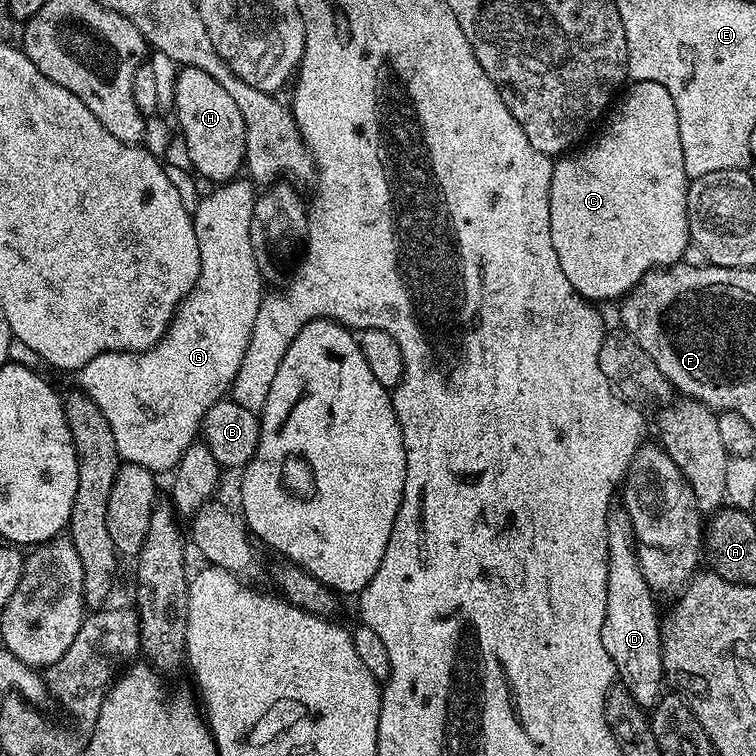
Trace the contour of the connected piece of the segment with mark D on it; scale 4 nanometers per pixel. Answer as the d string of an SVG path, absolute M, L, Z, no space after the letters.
M622 506L608 511L606 520L608 539L608 573L606 574L606 618L602 622L602 646L614 662L619 683L630 690L641 710L656 707L666 688L660 645L661 613L656 613L657 597L652 587L642 578L642 566L636 553L634 526L630 514Z

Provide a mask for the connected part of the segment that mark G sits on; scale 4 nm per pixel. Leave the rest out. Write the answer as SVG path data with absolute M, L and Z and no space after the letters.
M233 178L213 187L216 189L192 212L192 225L194 226L194 234L198 238L198 250L200 251L198 282L192 287L188 297L177 306L174 318L170 322L168 329L162 334L160 341L141 352L107 352L106 354L98 354L94 358L90 358L90 362L86 362L78 369L78 377L80 376L79 391L89 396L94 402L94 406L98 406L98 410L102 410L102 418L106 418L106 422L110 422L110 431L114 433L114 442L118 446L118 454L121 461L148 468L153 474L161 474L160 472L171 473L175 469L176 463L182 458L182 454L197 439L198 433L202 428L204 416L210 410L210 406L214 406L219 400L223 400L229 395L234 378L238 374L238 366L242 366L242 358L250 346L250 334L254 334L254 322L258 318L258 306L266 295L266 287L264 288L266 280L256 261L254 246L250 242L250 218L256 205L258 192L251 179L240 179Z

